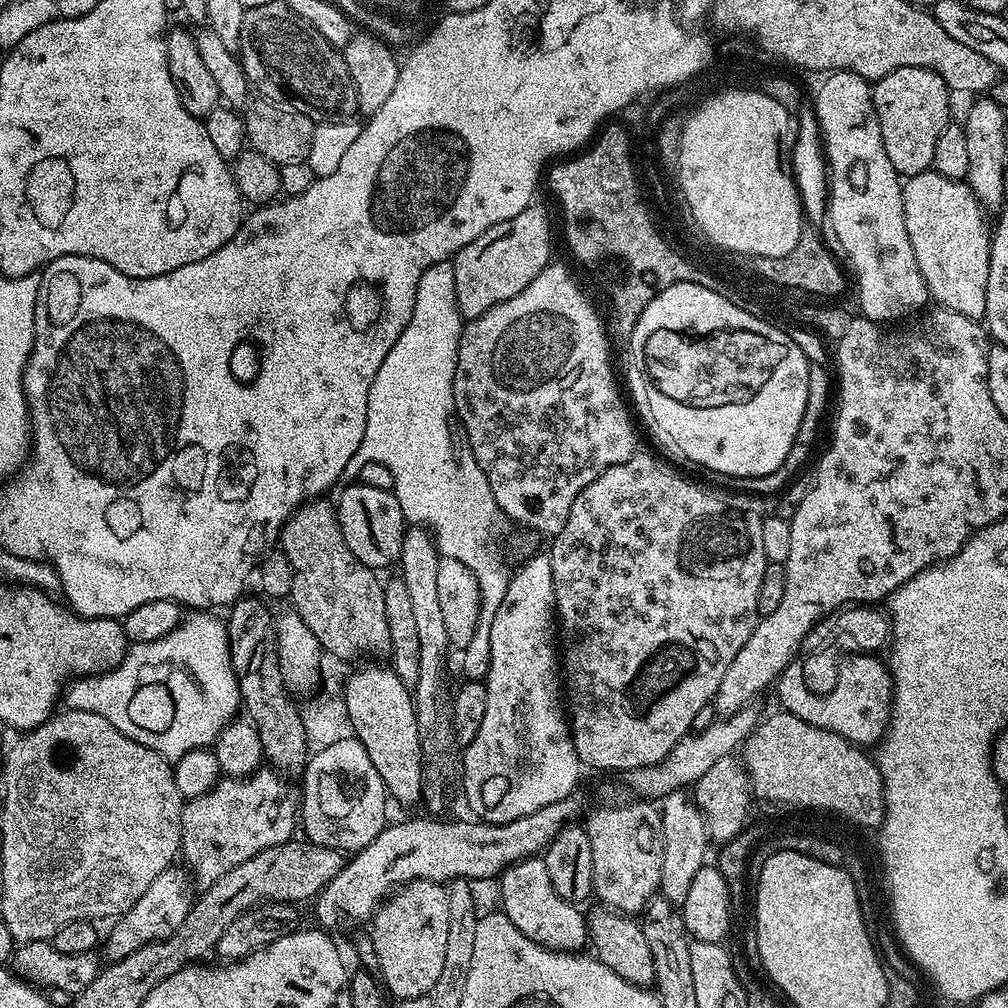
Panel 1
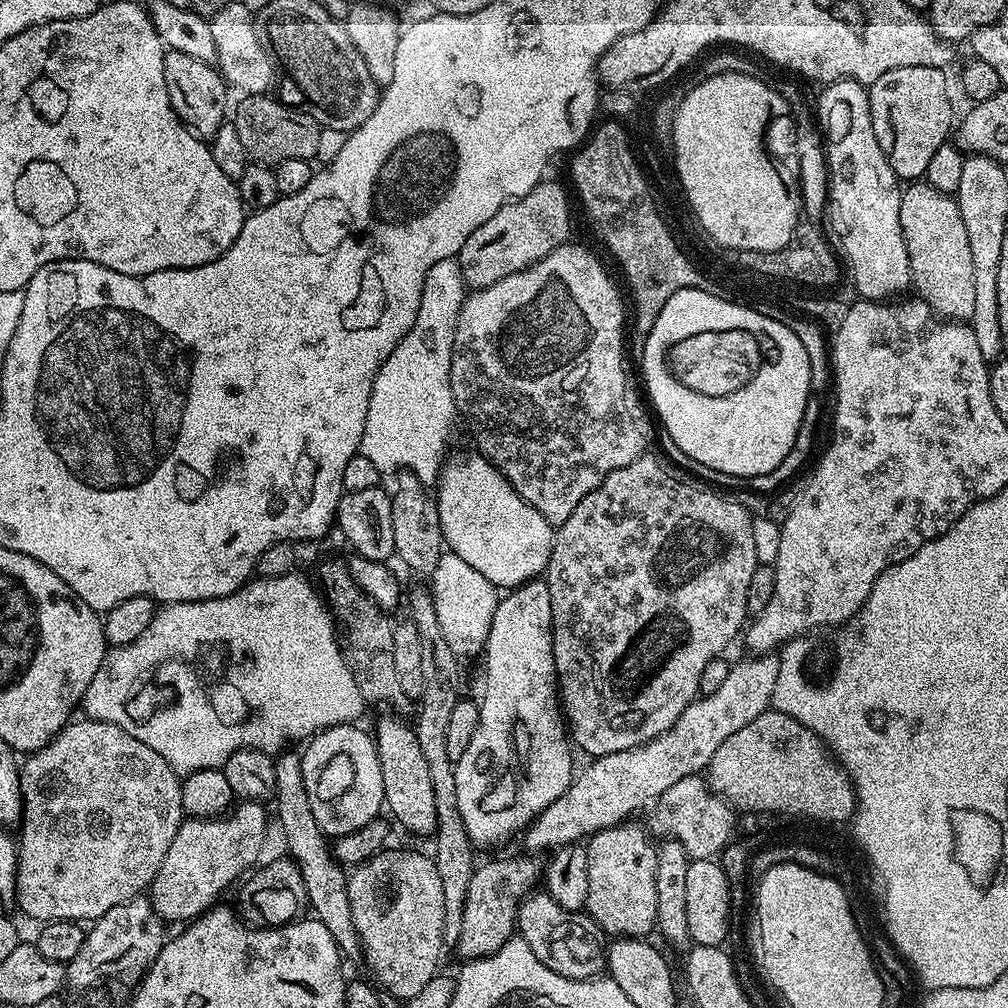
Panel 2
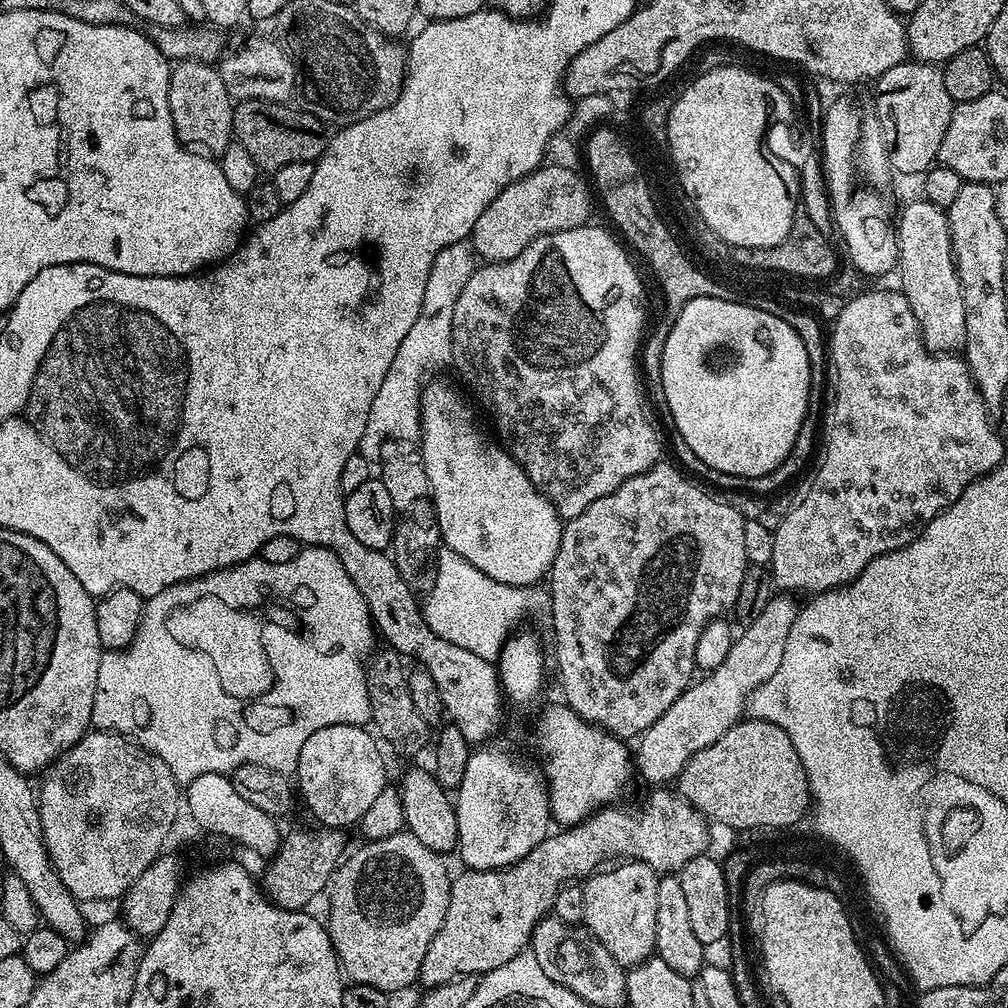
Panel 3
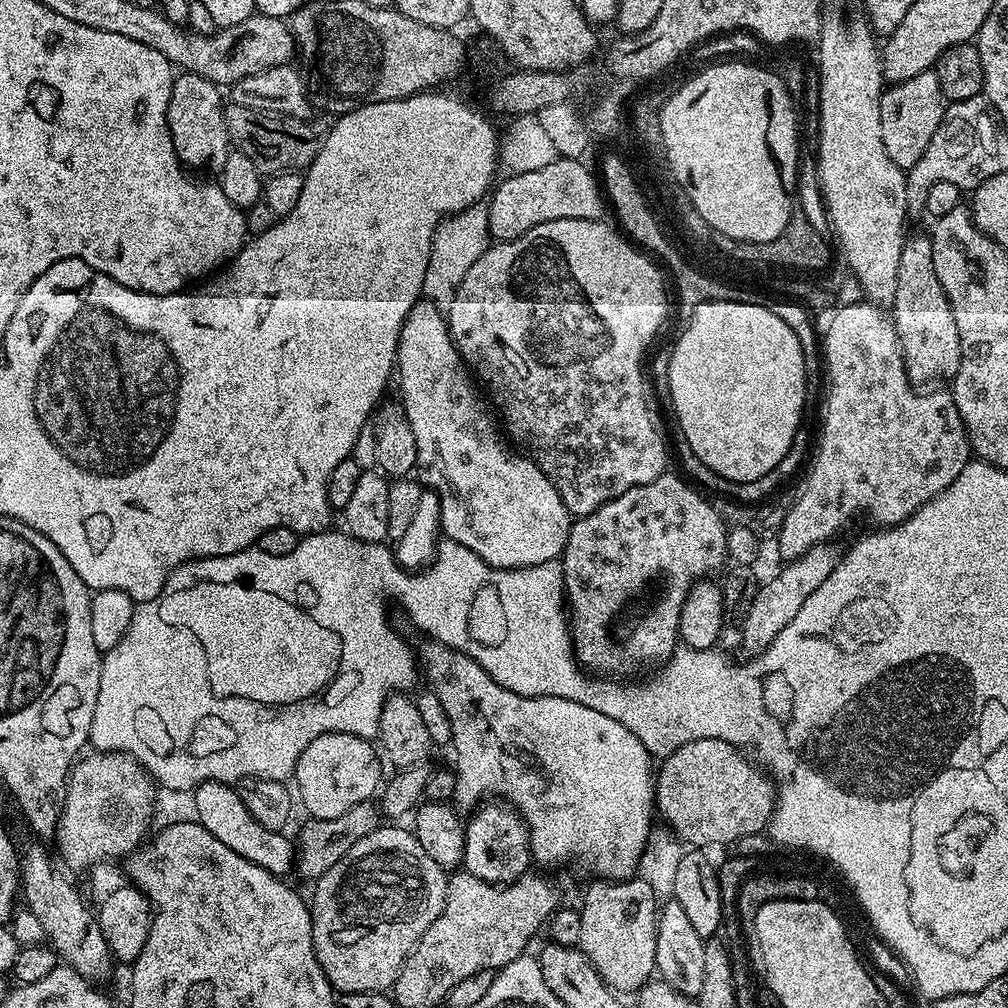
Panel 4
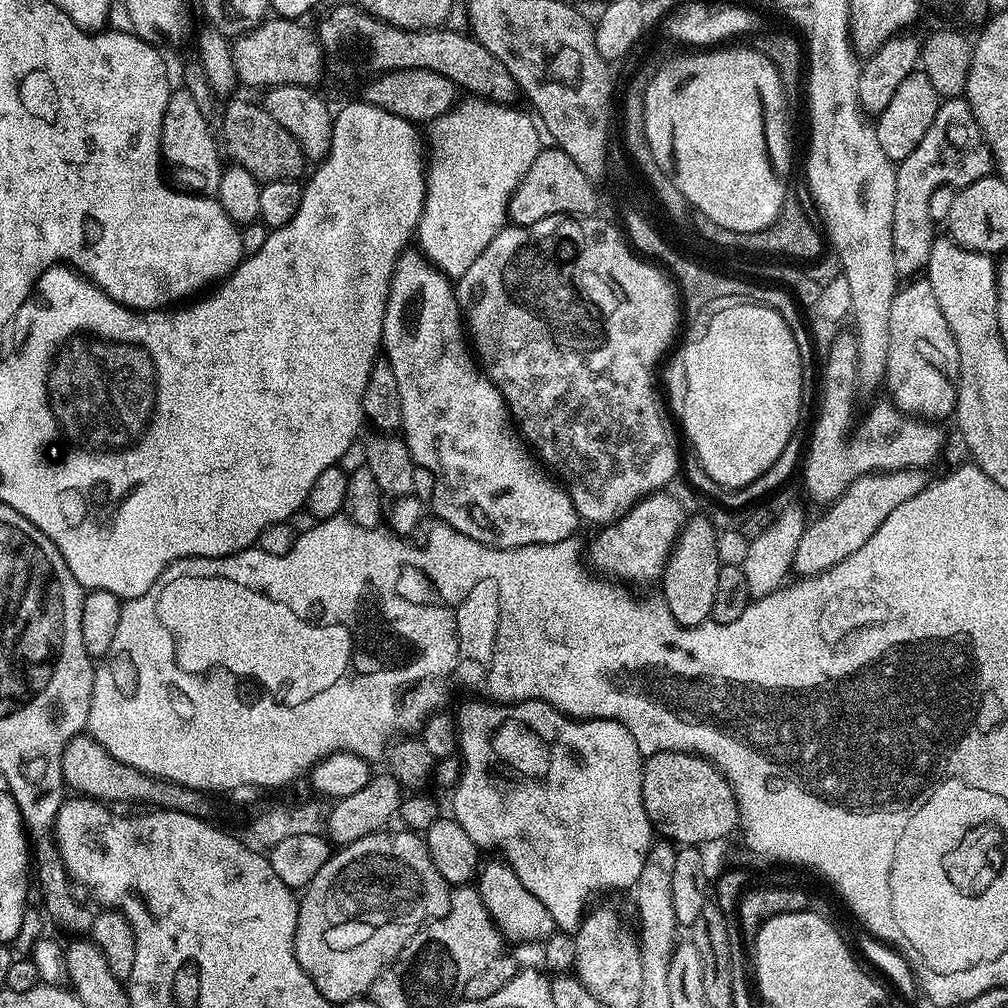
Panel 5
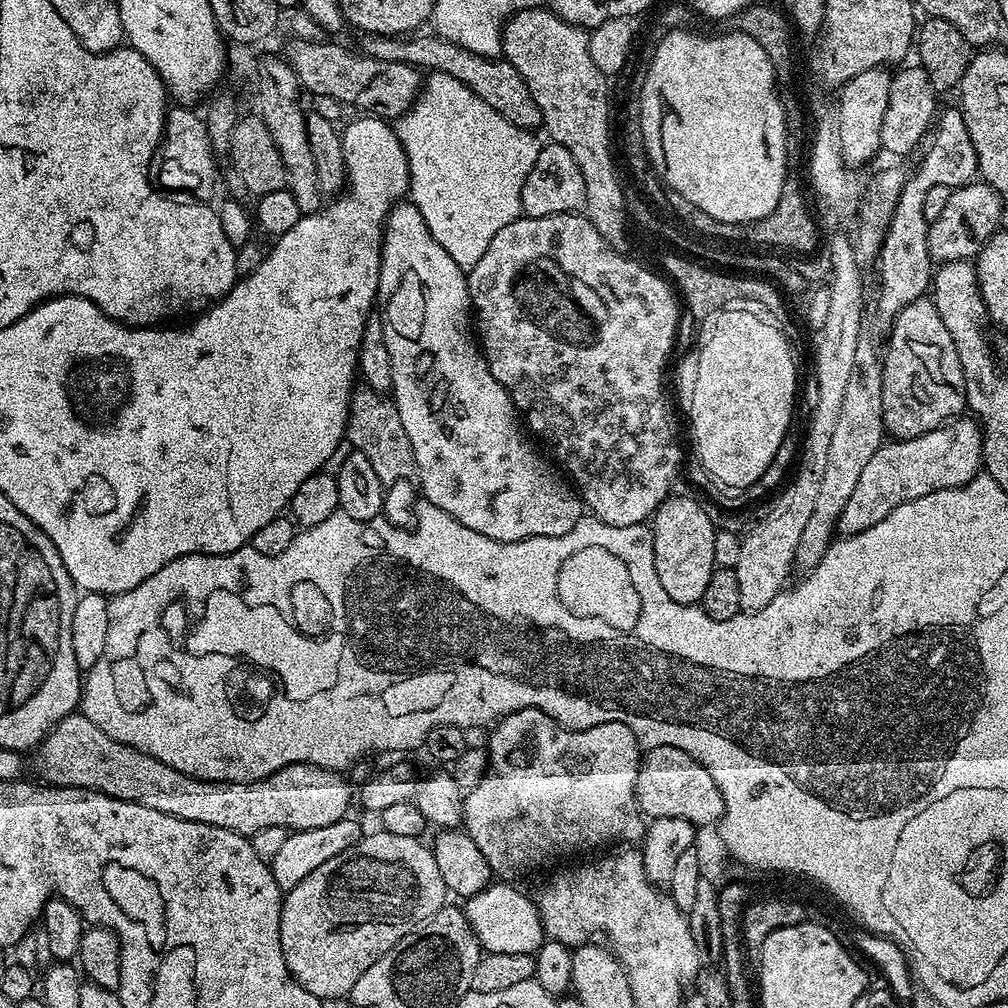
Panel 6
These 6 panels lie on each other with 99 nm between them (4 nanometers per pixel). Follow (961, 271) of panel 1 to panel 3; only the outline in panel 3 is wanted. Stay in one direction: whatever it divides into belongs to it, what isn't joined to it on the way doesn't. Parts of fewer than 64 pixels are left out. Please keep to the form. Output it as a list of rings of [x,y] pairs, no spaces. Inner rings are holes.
[[[923,198],[910,201],[901,210],[900,220],[898,216],[896,245],[900,251],[898,288],[918,318],[925,346],[930,352],[959,353],[966,342],[966,302],[962,302],[947,211]]]

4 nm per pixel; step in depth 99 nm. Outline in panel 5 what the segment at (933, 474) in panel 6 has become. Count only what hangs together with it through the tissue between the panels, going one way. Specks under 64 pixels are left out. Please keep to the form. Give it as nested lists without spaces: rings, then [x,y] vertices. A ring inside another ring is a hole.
[[[903,468],[897,472],[871,472],[858,478],[844,493],[823,509],[824,512],[816,521],[805,527],[802,538],[798,541],[798,550],[792,563],[795,575],[817,576],[827,568],[833,568],[838,562],[850,558],[854,550],[860,547],[874,535],[874,530],[890,518],[893,510],[898,510],[914,494],[926,487],[925,473],[918,468]]]

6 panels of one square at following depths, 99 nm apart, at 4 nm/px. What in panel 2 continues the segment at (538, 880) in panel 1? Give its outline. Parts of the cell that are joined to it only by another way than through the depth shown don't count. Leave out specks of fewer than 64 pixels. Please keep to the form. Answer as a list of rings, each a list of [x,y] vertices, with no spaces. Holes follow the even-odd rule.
[[[536,890],[520,903],[516,926],[519,939],[534,950],[534,958],[538,958],[542,966],[550,966],[554,974],[562,974],[562,978],[571,980],[591,980],[605,971],[606,936],[587,911],[566,910],[566,906],[558,906],[547,891]]]

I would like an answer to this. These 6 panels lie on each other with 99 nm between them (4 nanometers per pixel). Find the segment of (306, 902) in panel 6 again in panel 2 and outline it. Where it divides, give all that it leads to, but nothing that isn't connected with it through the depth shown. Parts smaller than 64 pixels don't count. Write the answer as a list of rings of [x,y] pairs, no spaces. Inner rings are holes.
[[[381,850],[351,869],[350,914],[354,914],[354,930],[358,930],[364,951],[363,963],[368,963],[376,975],[375,983],[407,1002],[438,975],[440,951],[446,948],[442,934],[442,882],[431,855],[388,851]]]

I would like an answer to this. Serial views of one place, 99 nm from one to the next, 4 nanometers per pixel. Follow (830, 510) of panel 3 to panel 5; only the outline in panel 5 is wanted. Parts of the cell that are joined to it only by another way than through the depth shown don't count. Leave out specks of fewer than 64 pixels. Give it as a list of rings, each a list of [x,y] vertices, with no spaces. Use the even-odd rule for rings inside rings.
[[[851,331],[840,332],[832,340],[832,345],[828,348],[828,361],[824,364],[824,389],[820,392],[820,417],[816,420],[816,425],[812,428],[812,437],[806,440],[806,455],[802,460],[802,472],[804,468],[804,488],[808,491],[808,496],[814,503],[819,506],[827,506],[833,504],[844,491],[851,486],[858,478],[862,478],[871,472],[897,472],[903,468],[918,468],[921,470],[928,470],[928,467],[935,462],[940,456],[940,451],[944,448],[944,432],[940,429],[941,425],[936,422],[929,422],[923,418],[907,415],[900,411],[895,404],[885,402],[885,404],[876,404],[860,421],[856,424],[856,429],[852,432],[852,411],[856,408],[856,392],[858,393],[858,346],[856,345],[856,337]]]

